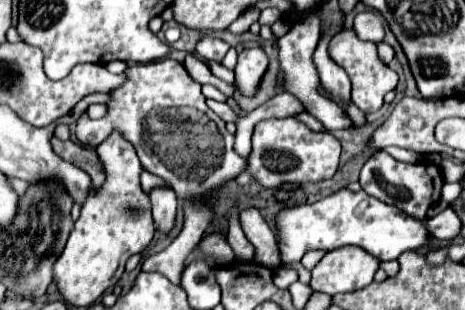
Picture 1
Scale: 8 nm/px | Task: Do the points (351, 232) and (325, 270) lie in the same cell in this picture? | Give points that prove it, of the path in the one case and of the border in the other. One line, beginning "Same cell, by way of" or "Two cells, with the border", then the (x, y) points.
Two cells, with the border (326, 251), (342, 248), (343, 246), (360, 246), (373, 254), (373, 256), (379, 258), (380, 261)

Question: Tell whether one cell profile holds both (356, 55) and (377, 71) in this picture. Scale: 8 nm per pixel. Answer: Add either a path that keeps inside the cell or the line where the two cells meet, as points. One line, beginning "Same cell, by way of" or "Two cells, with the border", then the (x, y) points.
Same cell, by way of (376, 66)

